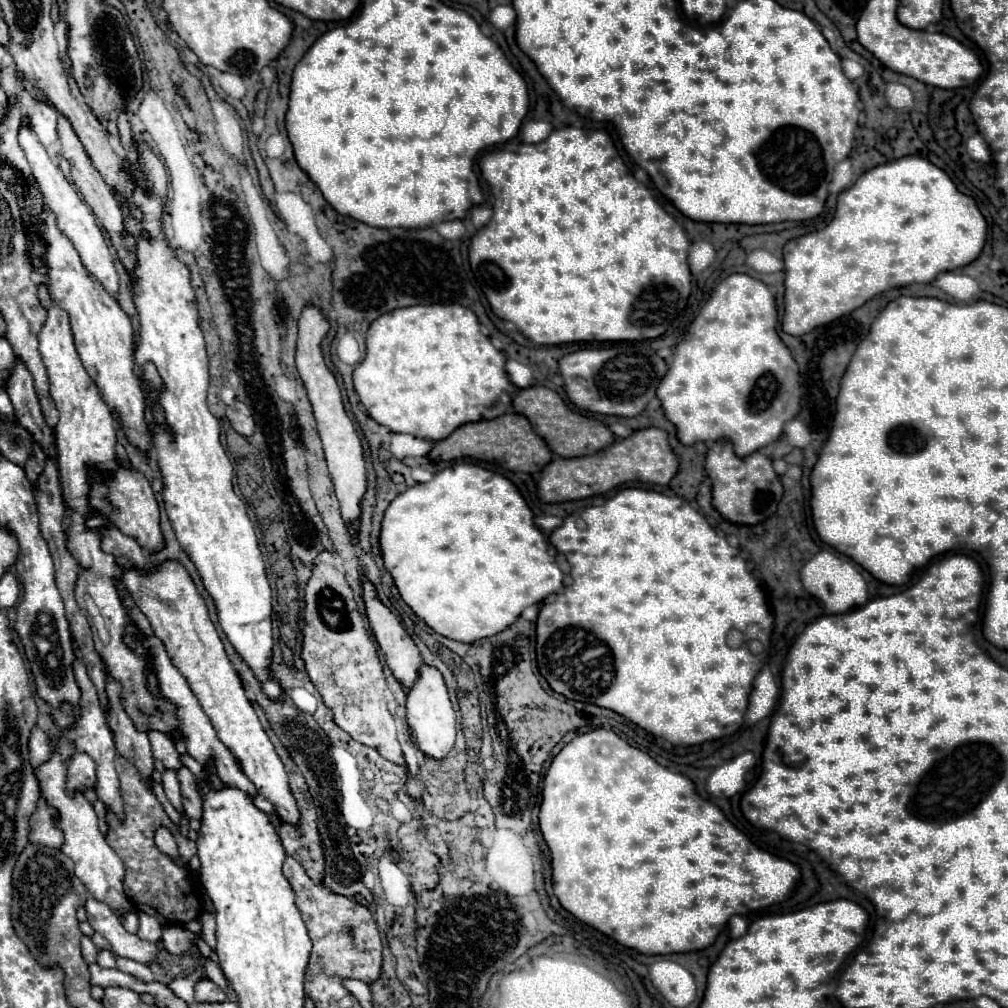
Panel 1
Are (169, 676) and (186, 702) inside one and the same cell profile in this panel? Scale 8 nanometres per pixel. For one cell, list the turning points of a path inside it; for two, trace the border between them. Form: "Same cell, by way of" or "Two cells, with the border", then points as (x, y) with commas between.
Same cell, by way of (179, 687)

